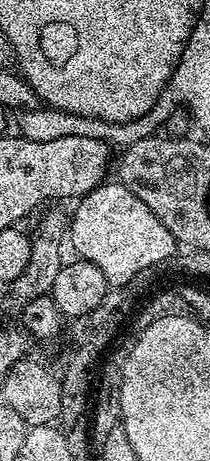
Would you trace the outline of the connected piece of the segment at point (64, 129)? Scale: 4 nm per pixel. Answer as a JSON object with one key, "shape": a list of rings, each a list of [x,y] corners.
{"shape":[[[170,76],[169,82],[157,98],[157,102],[141,115],[125,123],[105,122],[103,119],[89,118],[85,115],[69,114],[67,111],[58,111],[56,108],[37,107],[33,110],[24,110],[18,113],[18,133],[29,138],[30,141],[53,142],[54,139],[67,137],[97,138],[115,148],[124,148],[142,138],[156,135],[160,128],[173,114],[177,107],[188,107],[191,100],[188,96],[179,96],[175,92],[175,78]]]}

